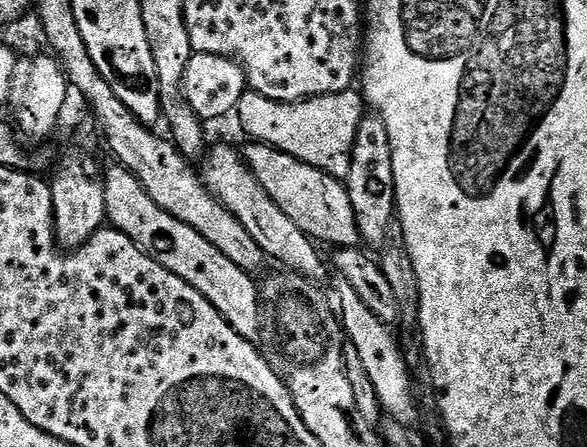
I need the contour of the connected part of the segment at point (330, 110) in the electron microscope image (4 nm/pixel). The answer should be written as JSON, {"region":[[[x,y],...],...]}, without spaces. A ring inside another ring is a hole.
{"region":[[[248,90],[240,98],[237,109],[239,124],[252,141],[293,154],[293,158],[342,181],[349,174],[353,138],[364,115],[365,101],[355,90],[297,100],[294,104],[282,104],[280,100],[270,100]]]}

